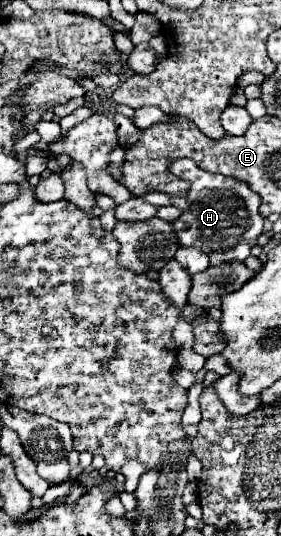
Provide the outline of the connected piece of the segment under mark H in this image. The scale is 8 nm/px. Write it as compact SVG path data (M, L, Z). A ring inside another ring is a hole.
M176 159L174 163L170 163L170 169L178 179L190 185L190 189L184 195L190 207L182 211L178 219L172 221L176 237L180 239L180 247L196 247L204 251L210 259L210 267L228 261L244 263L244 259L250 255L250 249L256 245L258 235L264 231L262 229L264 217L258 211L260 195L256 195L246 183L240 183L238 179L208 173L196 167L192 159ZM218 193L228 193L228 195L218 195Z

